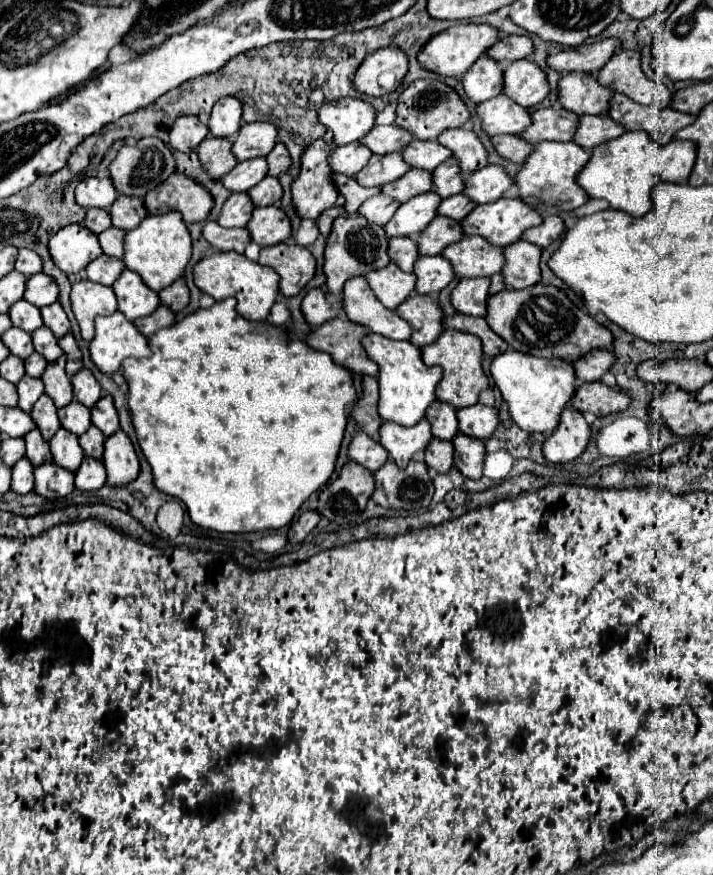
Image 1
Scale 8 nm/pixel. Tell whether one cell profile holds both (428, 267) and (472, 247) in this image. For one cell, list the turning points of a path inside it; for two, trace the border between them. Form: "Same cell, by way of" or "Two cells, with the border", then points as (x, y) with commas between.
Two cells, with the border (441, 255), (443, 255), (443, 258), (446, 258), (451, 263), (452, 273), (455, 273), (456, 277)

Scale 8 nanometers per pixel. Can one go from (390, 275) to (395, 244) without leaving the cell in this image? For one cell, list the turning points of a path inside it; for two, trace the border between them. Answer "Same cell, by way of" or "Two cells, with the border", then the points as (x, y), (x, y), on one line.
Two cells, with the border (390, 261), (393, 261), (401, 270), (403, 270), (404, 273), (413, 273)

